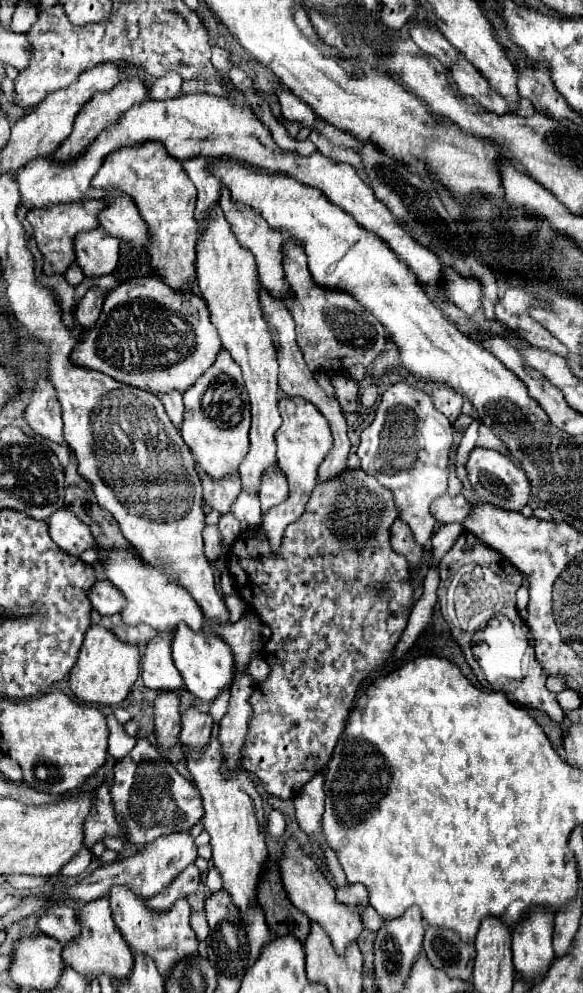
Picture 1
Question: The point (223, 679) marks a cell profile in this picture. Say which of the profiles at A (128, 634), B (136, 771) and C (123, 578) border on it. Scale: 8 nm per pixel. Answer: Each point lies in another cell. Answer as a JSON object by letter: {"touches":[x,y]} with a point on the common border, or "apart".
{"A":"apart","B":"apart","C":{"touches":[188,628]}}

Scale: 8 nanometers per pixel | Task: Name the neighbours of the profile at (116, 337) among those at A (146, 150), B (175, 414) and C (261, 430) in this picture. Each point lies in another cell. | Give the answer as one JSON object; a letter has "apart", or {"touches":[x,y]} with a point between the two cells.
{"A":{"touches":[171,286]},"B":{"touches":[170,391]},"C":{"touches":[209,317]}}

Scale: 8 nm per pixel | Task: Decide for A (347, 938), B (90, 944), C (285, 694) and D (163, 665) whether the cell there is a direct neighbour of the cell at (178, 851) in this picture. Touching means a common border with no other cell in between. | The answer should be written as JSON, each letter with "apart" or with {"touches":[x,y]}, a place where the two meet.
{"A":"apart","B":{"touches":[97,899]},"C":"apart","D":"apart"}

